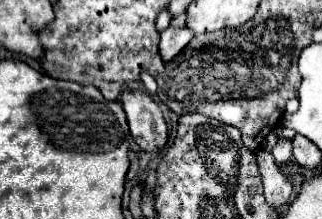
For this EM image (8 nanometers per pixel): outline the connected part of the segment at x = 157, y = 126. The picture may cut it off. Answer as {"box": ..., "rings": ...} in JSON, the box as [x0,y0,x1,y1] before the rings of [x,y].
{"box":[121,91,167,151],"rings":[[[127,91],[121,97],[129,131],[143,151],[167,149],[167,125],[161,109],[143,91]]]}

